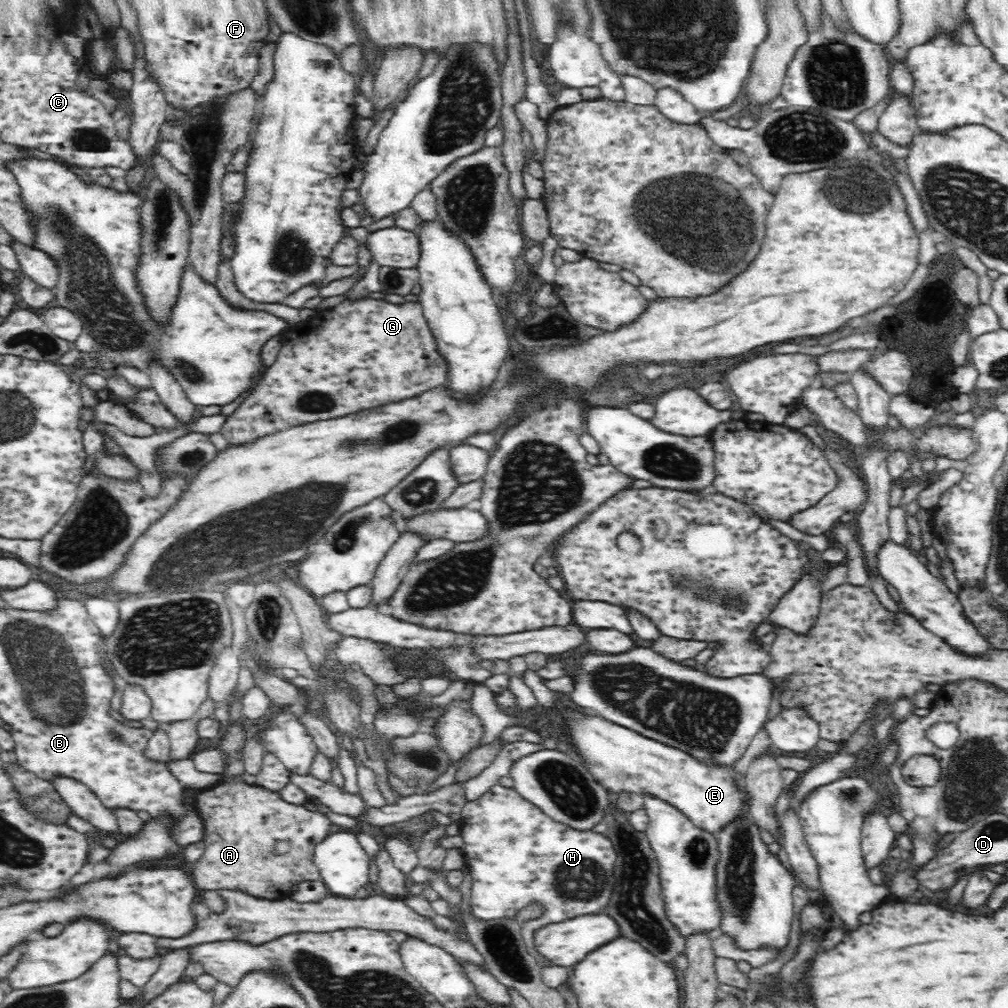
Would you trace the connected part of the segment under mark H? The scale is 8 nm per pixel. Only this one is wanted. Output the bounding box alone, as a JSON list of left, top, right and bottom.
[461,785,616,967]

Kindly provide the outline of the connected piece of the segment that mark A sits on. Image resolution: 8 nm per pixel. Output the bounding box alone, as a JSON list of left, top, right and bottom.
[190,694,332,899]

